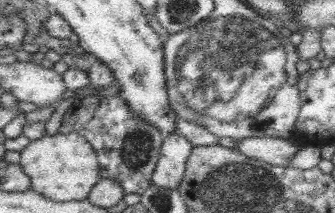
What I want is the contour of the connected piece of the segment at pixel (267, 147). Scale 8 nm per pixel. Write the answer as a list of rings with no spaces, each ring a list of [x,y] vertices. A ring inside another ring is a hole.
[[[248,137],[235,142],[236,150],[245,157],[278,167],[286,167],[298,151],[298,145],[292,146],[284,138]]]

